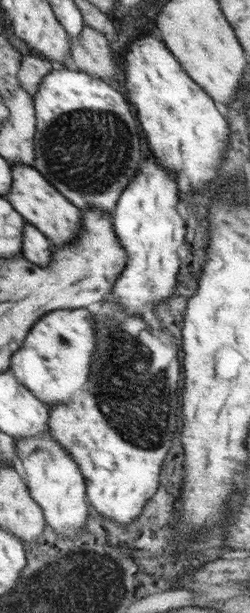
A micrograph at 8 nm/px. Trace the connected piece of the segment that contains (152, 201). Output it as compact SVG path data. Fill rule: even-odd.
M148 152L140 173L125 187L112 211L113 226L129 259L118 287L114 287L114 295L121 308L130 314L142 316L146 303L156 307L173 294L181 264L178 248L184 243L186 233L185 221L177 212L180 199L175 175Z

